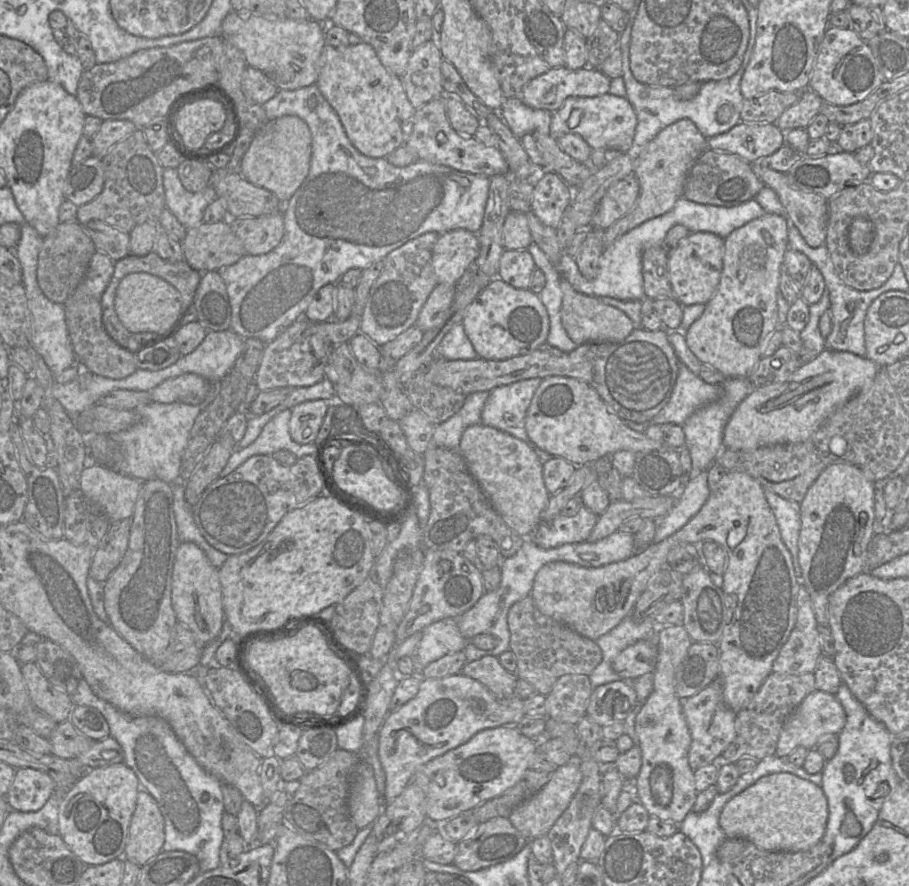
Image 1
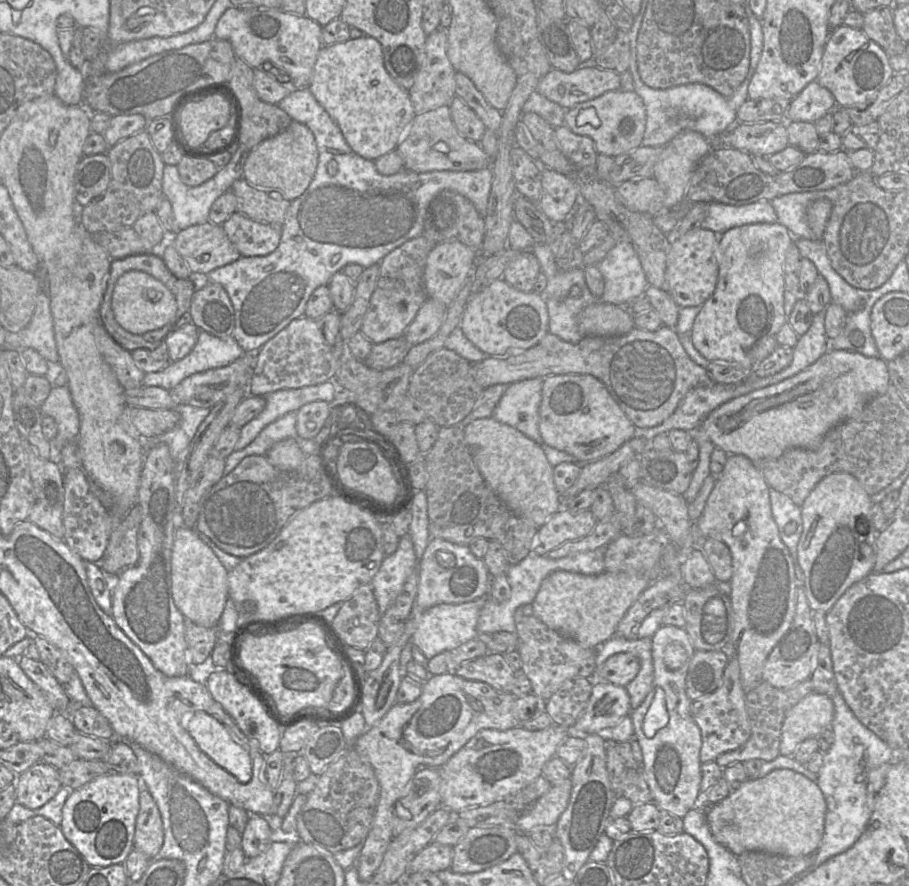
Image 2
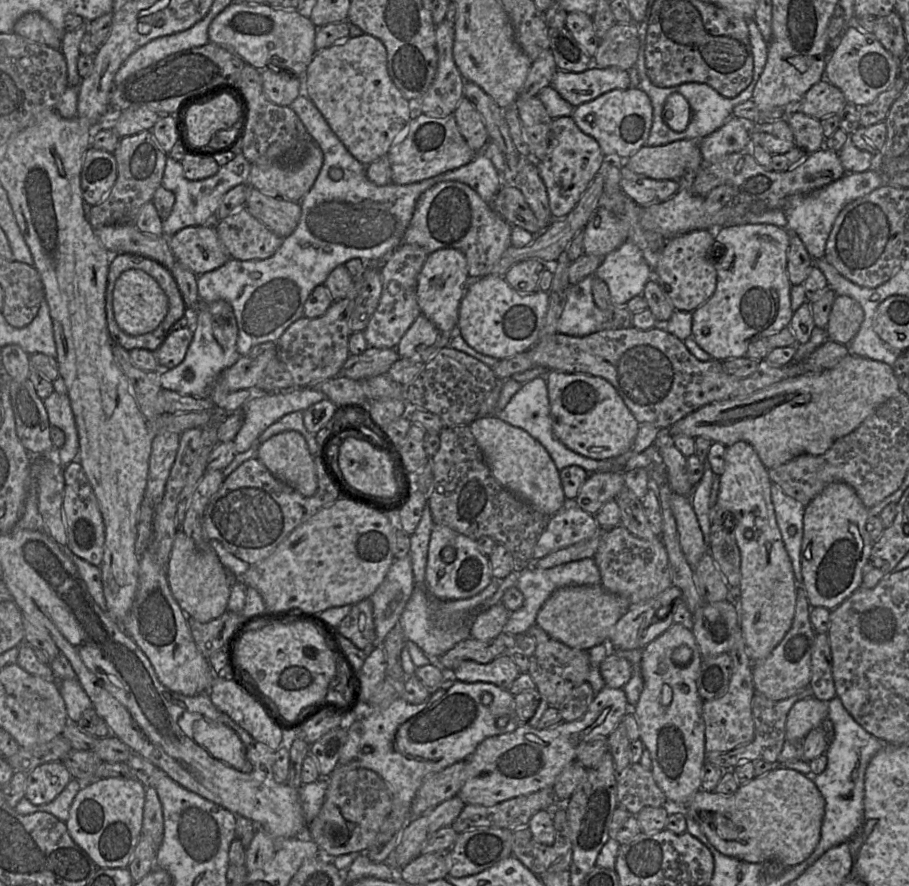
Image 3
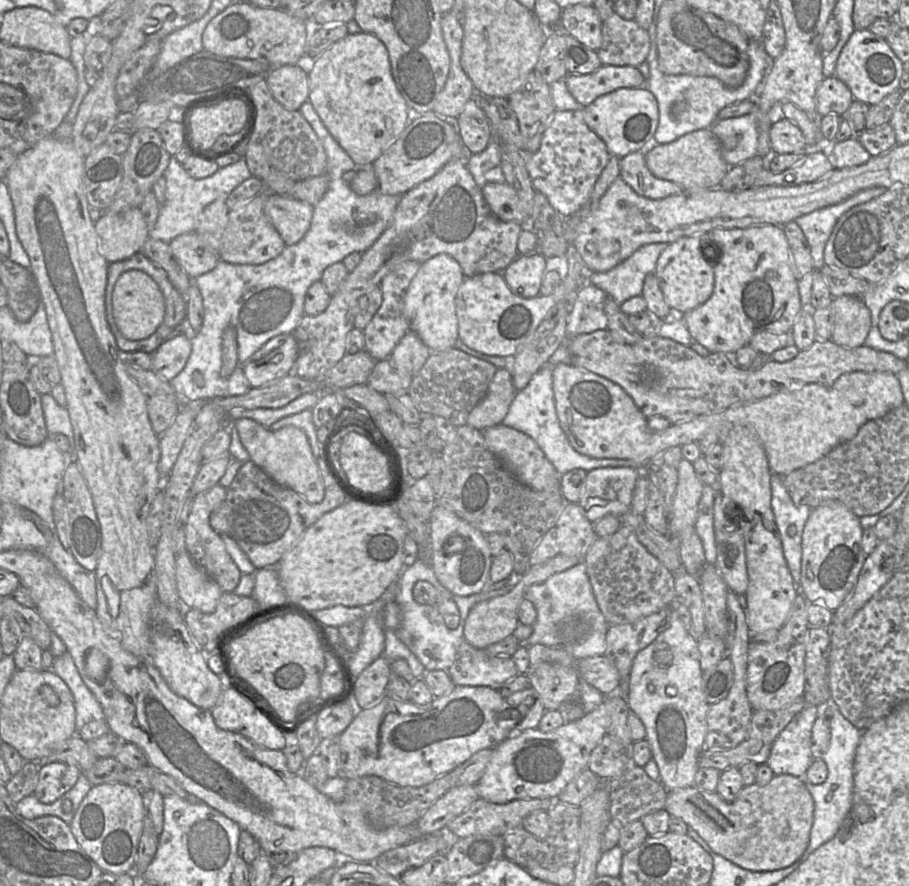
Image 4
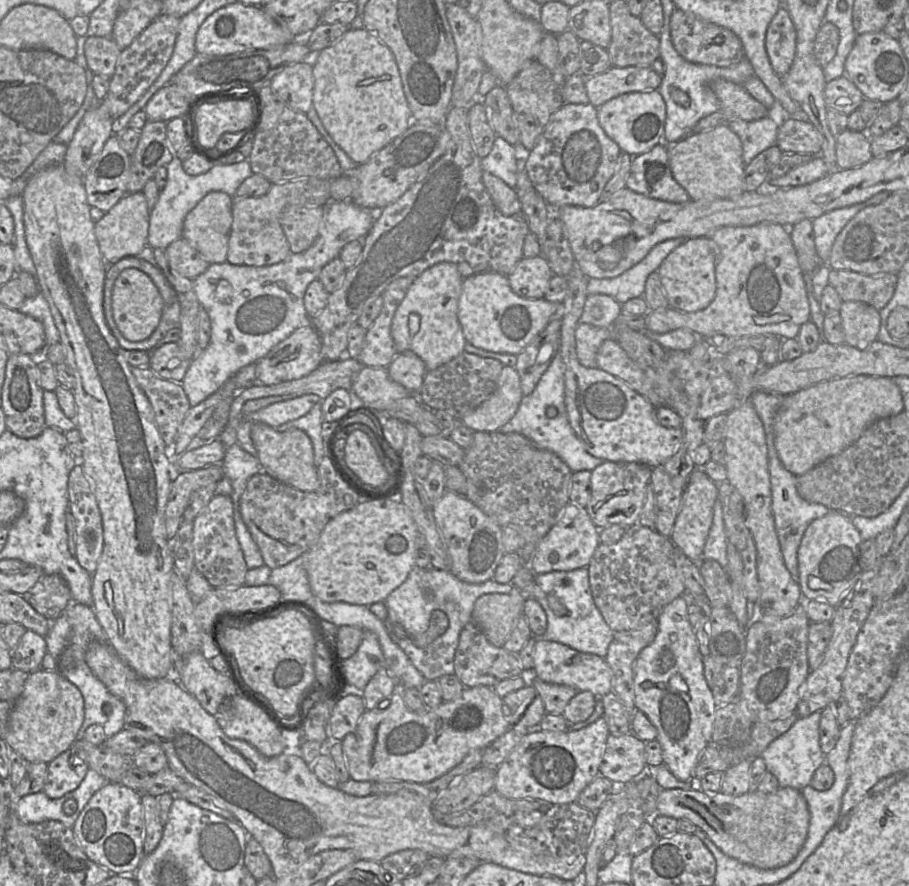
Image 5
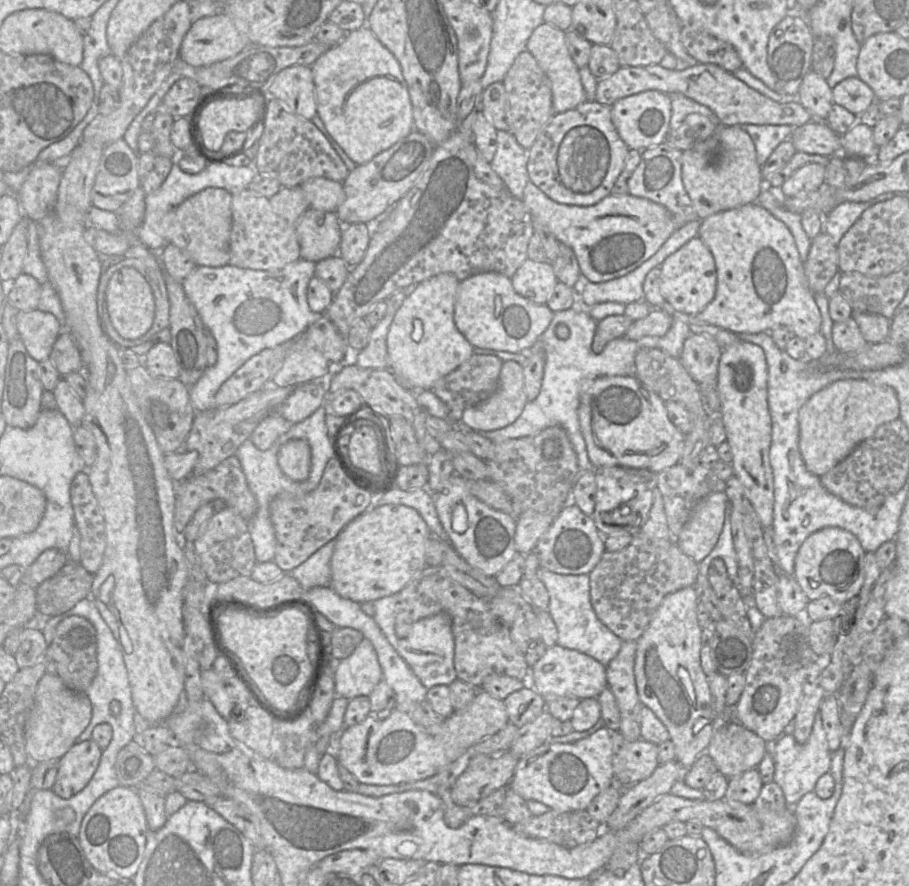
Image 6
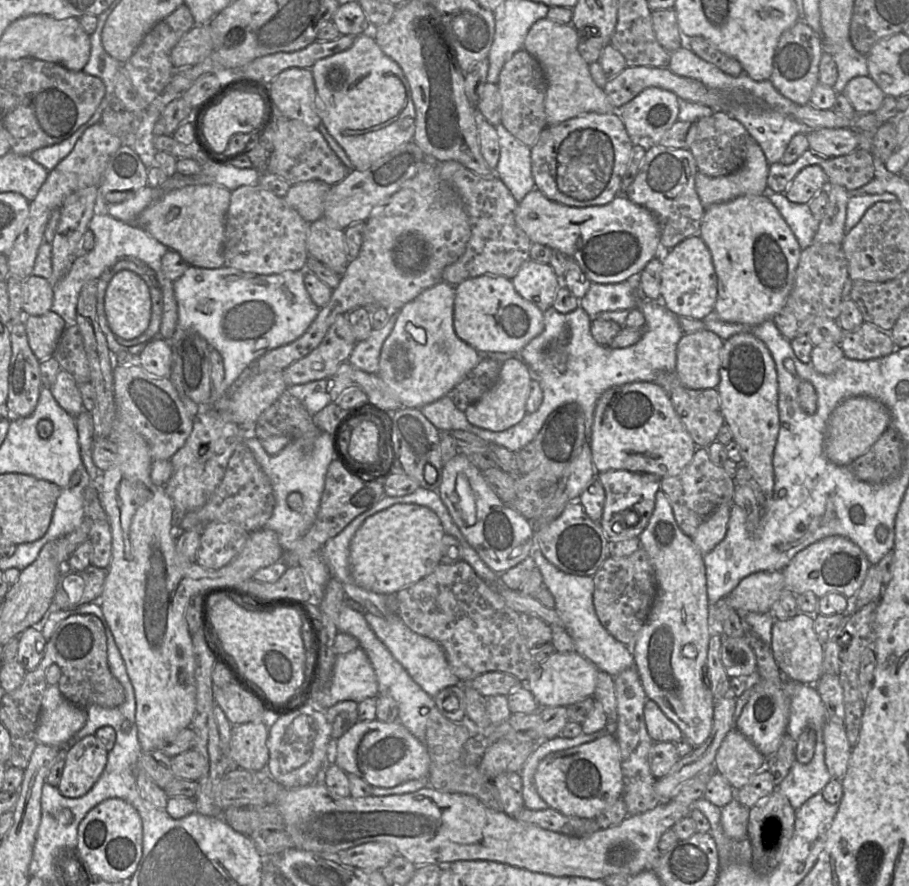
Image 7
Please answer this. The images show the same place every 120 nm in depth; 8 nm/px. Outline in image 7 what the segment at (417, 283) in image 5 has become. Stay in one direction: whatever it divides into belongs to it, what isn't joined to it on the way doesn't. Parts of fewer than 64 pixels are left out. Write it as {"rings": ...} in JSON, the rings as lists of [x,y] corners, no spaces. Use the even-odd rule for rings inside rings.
{"rings":[[[440,281],[406,303],[384,341],[377,375],[394,392],[402,407],[418,408],[449,395],[478,363],[479,353],[461,340],[453,327],[455,286]]]}

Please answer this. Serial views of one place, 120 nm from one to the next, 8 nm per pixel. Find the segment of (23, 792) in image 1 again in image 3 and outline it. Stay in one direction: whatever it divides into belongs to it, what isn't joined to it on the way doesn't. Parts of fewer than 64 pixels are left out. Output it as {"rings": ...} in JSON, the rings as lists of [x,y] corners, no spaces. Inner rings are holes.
{"rings":[[[61,761],[47,762],[27,774],[25,798],[33,805],[53,801],[72,779]]]}

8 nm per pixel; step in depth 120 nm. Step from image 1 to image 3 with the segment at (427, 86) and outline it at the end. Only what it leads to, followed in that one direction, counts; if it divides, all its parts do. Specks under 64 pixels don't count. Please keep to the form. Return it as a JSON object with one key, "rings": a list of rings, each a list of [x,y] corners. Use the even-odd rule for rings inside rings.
{"rings":[[[444,20],[436,26],[438,53],[437,72],[428,91],[420,98],[409,100],[410,118],[421,114],[442,118],[454,113],[463,98],[465,80],[453,58],[454,23]]]}

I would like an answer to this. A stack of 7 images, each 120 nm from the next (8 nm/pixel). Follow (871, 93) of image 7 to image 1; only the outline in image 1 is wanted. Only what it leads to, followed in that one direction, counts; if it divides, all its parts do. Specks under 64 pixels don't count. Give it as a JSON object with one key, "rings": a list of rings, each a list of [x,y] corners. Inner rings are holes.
{"rings":[[[807,88],[800,92],[798,101],[782,113],[776,124],[784,132],[806,128],[820,113],[823,102],[818,94]]]}

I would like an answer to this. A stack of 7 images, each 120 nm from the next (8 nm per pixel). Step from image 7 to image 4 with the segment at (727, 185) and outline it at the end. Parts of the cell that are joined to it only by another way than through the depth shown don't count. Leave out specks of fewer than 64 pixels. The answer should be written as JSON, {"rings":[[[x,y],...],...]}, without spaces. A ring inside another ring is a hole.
{"rings":[[[710,128],[692,131],[670,143],[652,143],[642,152],[648,170],[655,177],[671,181],[682,189],[719,188],[729,169],[722,158],[720,143]]]}

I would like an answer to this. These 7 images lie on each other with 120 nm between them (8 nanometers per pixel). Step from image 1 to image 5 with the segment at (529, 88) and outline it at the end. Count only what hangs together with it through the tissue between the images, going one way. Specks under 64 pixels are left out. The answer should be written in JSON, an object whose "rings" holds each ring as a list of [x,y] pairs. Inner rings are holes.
{"rings":[[[614,67],[605,72],[586,77],[585,89],[589,103],[598,108],[610,99],[630,92],[657,90],[662,75],[651,67]]]}

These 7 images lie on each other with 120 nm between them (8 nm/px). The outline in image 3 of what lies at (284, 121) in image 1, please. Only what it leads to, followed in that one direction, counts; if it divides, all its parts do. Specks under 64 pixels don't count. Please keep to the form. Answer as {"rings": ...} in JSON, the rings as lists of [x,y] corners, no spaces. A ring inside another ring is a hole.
{"rings":[[[311,142],[311,148],[299,165],[283,165],[280,163],[282,156],[283,145],[273,143],[264,156],[251,163],[248,184],[259,191],[300,202],[310,191],[319,175],[323,165],[323,152],[315,142]]]}

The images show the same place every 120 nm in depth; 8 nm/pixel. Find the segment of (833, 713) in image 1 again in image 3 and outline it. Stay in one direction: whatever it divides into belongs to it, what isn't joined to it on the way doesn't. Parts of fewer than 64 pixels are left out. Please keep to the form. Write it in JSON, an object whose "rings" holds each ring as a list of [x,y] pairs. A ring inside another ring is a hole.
{"rings":[[[814,696],[799,700],[790,709],[786,720],[786,740],[800,742],[828,717],[828,702]]]}

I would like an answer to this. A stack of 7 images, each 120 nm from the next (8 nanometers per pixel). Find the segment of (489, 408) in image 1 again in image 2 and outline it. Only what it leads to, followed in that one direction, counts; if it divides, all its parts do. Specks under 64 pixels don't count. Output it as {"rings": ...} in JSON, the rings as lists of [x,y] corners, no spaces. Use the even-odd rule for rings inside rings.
{"rings":[[[532,378],[509,384],[491,417],[536,442],[552,467],[562,462],[578,463],[570,454],[559,451],[542,440],[538,425],[543,379]]]}

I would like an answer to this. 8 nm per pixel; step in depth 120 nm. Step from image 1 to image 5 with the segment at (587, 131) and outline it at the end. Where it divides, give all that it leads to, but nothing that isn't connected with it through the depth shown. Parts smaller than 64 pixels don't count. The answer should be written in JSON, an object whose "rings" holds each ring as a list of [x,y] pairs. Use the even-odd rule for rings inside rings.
{"rings":[[[658,90],[630,92],[614,97],[597,108],[597,117],[605,134],[619,146],[622,153],[632,157],[664,143],[666,106]]]}

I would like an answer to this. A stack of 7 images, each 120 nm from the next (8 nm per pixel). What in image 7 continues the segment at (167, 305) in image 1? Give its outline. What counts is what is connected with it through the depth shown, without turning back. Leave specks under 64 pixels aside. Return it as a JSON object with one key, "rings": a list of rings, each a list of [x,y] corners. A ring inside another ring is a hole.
{"rings":[[[119,271],[107,286],[104,309],[114,336],[127,341],[138,338],[147,330],[151,319],[151,297],[147,284],[133,271]]]}

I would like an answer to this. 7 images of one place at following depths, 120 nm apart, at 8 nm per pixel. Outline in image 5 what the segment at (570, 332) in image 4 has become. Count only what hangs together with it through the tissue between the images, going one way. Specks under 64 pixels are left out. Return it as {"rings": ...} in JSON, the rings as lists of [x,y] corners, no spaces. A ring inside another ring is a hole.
{"rings":[[[604,294],[587,295],[579,323],[613,328],[621,313],[621,304]]]}

